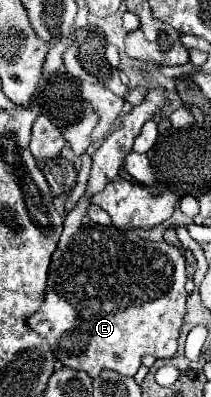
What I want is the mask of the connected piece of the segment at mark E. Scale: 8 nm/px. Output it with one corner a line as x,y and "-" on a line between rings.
155,88
147,94
147,98
135,106
129,114
123,116
123,124
107,136
107,140
101,142
97,152
93,154
93,164
87,180
87,190
79,204
67,212
63,222
63,234
57,244
57,250
51,256
49,274
47,274
47,288
43,304
37,312
33,312
27,318
29,328
33,328
39,336
43,336
51,352
62,366
75,368
87,372
91,378
97,378
101,370
115,370
121,376
135,376
135,372
141,366
141,358
145,354
151,354
155,358
173,358
177,352
177,338
183,326
185,318
185,302
187,302
187,290
185,290
185,256
183,252
167,244
165,240
153,242
149,238
141,238
135,232
119,232
113,234
113,228
97,226
89,220
87,208
91,204
91,196
101,192
107,182
111,182
121,168
123,158
131,152
133,140
139,136
141,126
157,116
157,112
163,110
163,90

